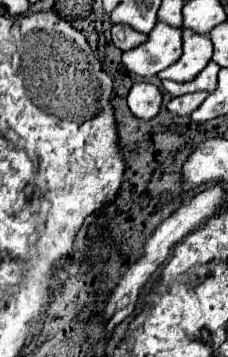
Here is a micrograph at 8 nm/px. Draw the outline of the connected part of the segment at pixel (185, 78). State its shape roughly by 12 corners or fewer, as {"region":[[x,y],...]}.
{"region":[[186,28],[184,54],[158,72],[160,80],[190,82],[210,62],[208,34]]}

